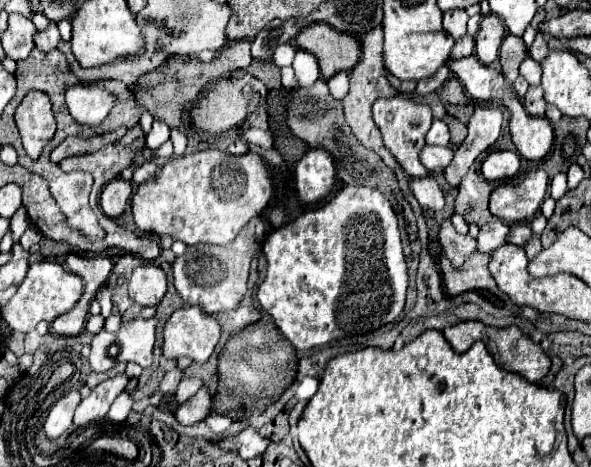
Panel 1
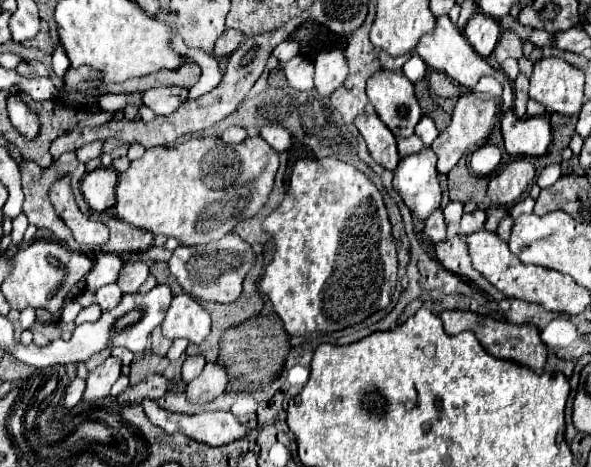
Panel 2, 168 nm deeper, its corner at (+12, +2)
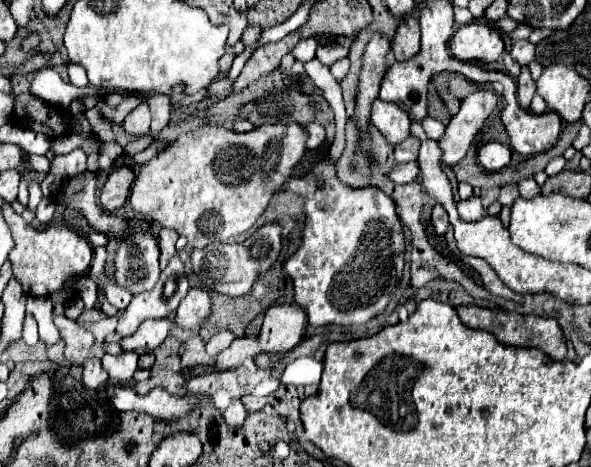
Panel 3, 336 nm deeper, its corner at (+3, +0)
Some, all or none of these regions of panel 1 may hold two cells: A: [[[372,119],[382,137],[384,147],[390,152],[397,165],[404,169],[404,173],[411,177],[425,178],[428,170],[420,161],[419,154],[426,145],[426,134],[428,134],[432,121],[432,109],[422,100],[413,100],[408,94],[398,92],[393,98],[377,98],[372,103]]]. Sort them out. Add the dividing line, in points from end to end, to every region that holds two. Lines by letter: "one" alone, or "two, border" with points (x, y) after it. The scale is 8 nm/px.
A: one

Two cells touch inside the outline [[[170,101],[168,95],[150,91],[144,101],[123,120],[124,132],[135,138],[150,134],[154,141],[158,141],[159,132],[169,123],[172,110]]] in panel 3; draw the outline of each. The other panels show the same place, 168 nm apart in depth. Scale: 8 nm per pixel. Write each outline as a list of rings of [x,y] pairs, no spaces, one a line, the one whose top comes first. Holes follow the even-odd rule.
[[[150,91],[148,96],[144,98],[144,101],[149,104],[149,111],[151,112],[151,125],[150,128],[150,136],[154,141],[158,141],[159,132],[163,129],[163,127],[169,123],[169,118],[171,116],[171,100],[169,100],[168,95],[160,94],[157,91]]]
[[[142,101],[133,112],[127,114],[127,117],[122,122],[126,134],[134,135],[135,138],[148,136],[150,133],[149,126],[151,125],[149,108],[149,104],[146,101]]]

